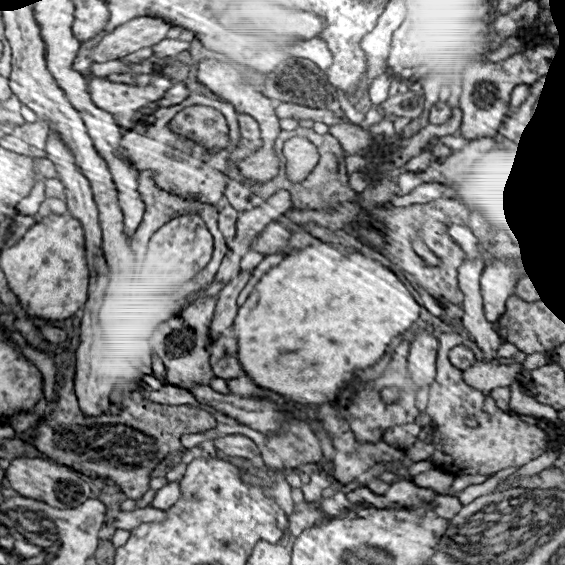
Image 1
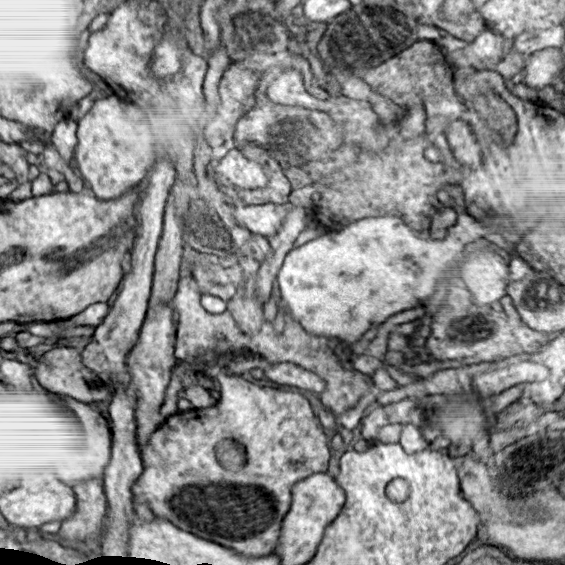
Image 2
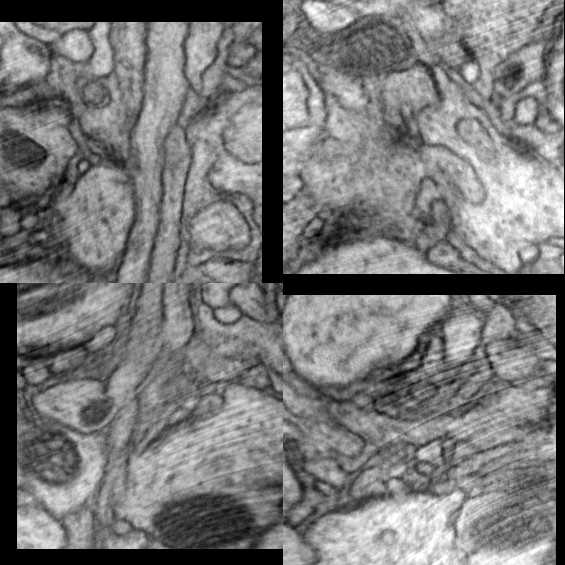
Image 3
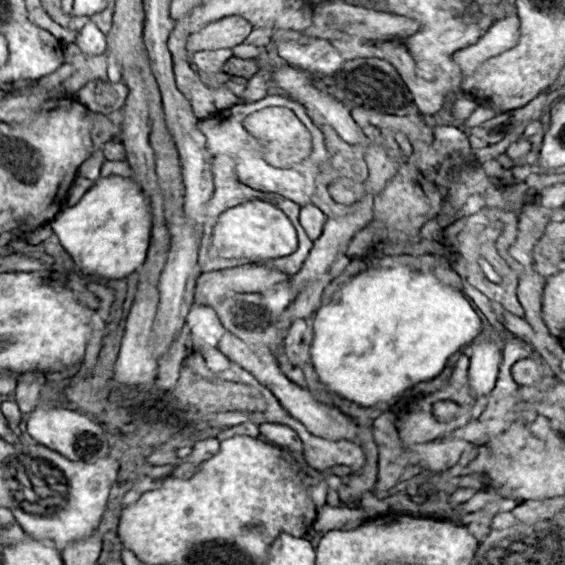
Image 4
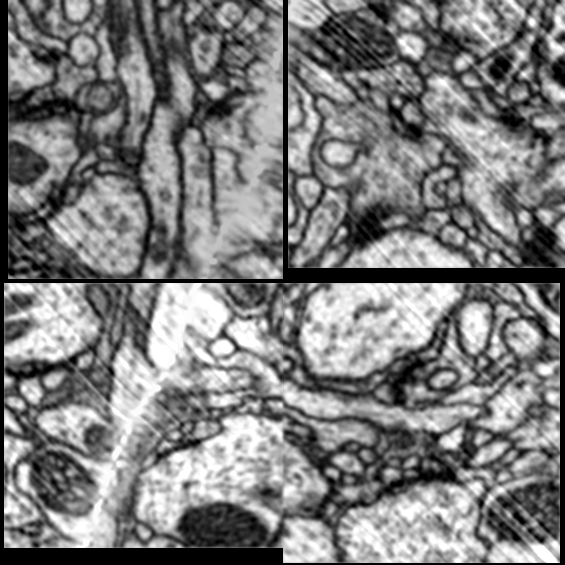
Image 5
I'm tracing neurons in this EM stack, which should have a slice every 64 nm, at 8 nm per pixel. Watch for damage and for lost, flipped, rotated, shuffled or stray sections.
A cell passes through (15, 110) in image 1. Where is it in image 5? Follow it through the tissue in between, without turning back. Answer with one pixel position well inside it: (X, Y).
(70, 78)

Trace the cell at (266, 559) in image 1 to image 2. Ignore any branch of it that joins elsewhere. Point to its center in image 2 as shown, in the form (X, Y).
(318, 500)

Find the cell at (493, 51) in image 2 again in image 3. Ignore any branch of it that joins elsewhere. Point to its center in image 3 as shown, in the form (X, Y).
(470, 70)

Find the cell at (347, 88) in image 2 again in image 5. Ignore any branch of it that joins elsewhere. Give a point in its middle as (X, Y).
(318, 78)

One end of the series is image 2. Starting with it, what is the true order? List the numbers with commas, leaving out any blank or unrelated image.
2, 3, 5, 4, 1

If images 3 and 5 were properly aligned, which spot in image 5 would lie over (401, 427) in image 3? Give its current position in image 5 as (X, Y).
(421, 417)

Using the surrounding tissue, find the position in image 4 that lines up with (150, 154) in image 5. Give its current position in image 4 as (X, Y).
(154, 155)

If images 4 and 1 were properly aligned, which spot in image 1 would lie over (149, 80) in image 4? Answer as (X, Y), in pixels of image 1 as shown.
(66, 108)

